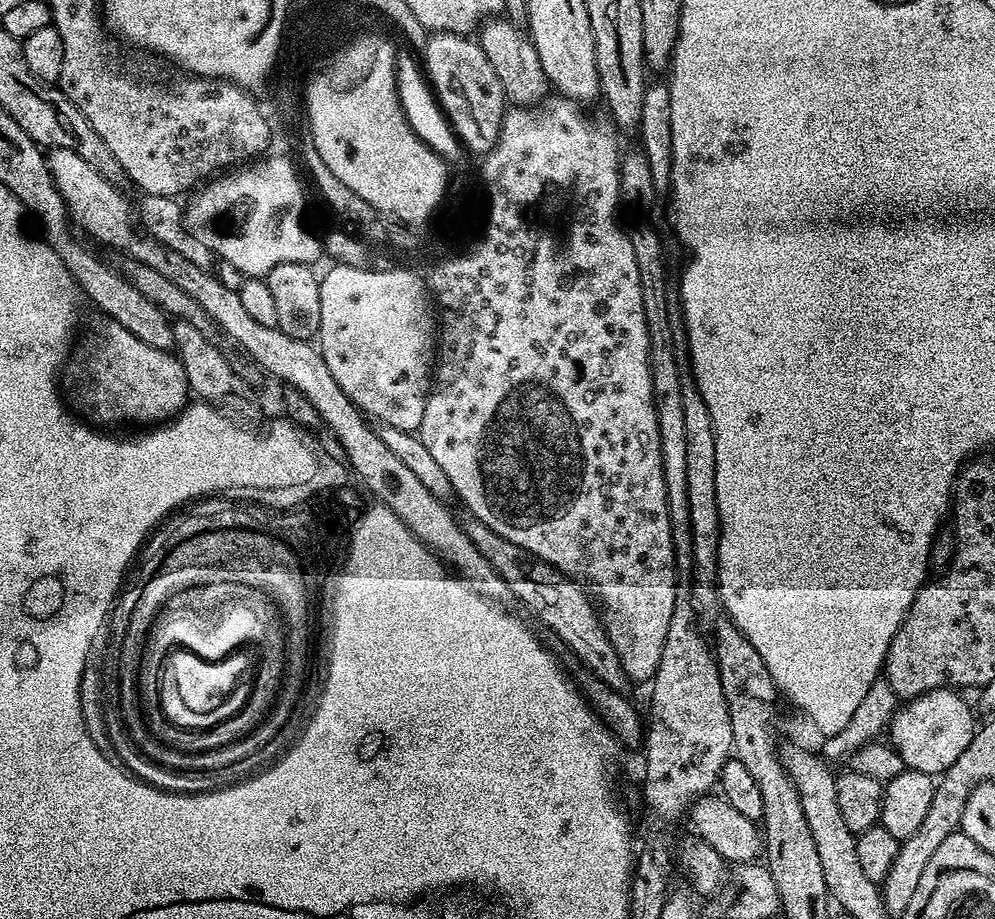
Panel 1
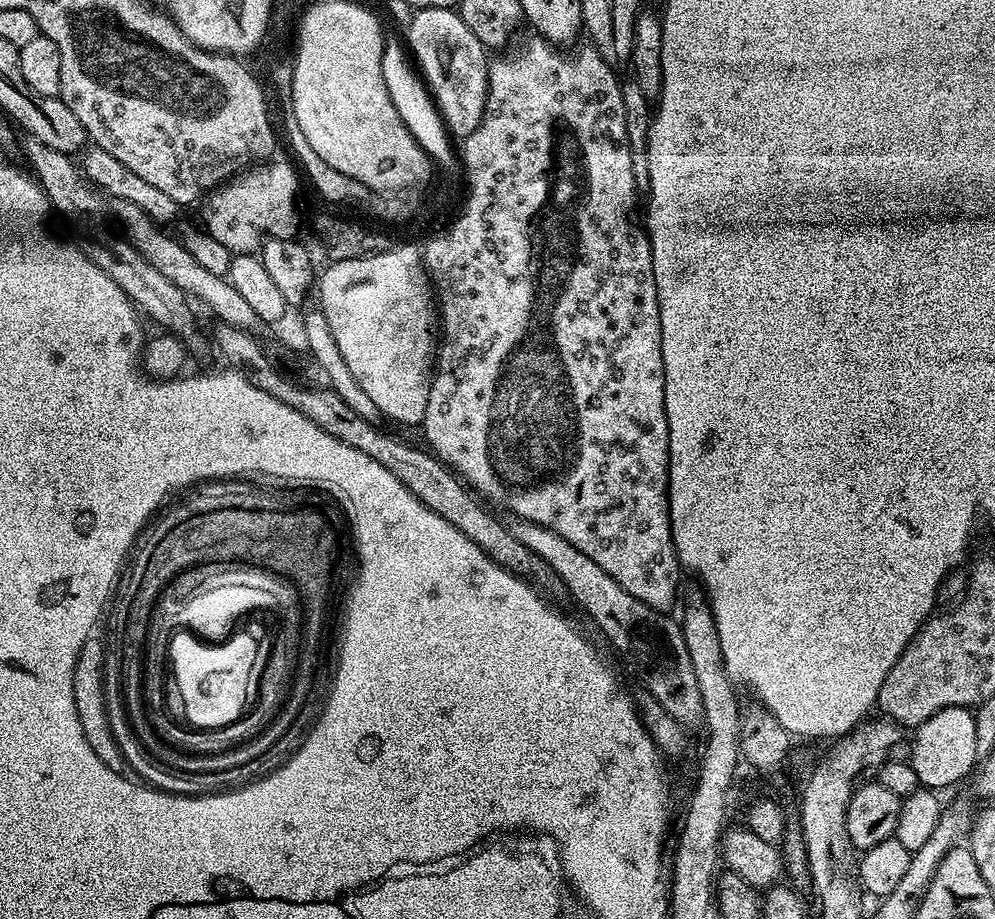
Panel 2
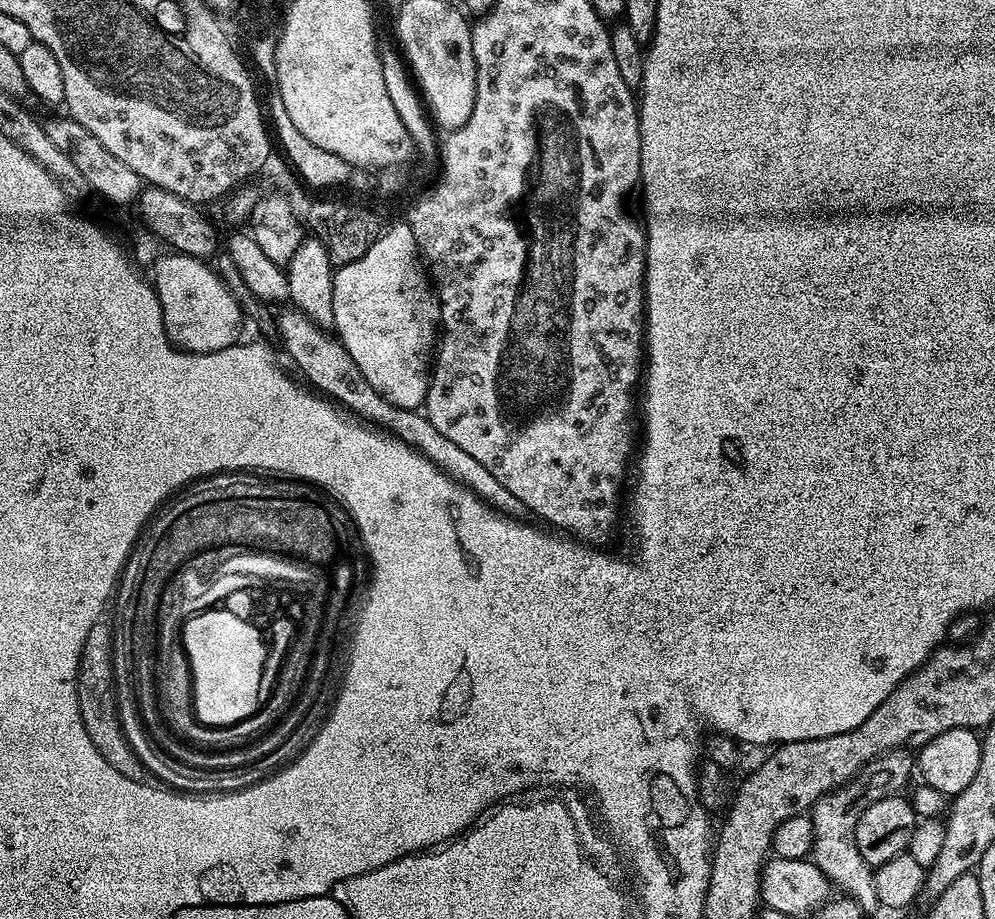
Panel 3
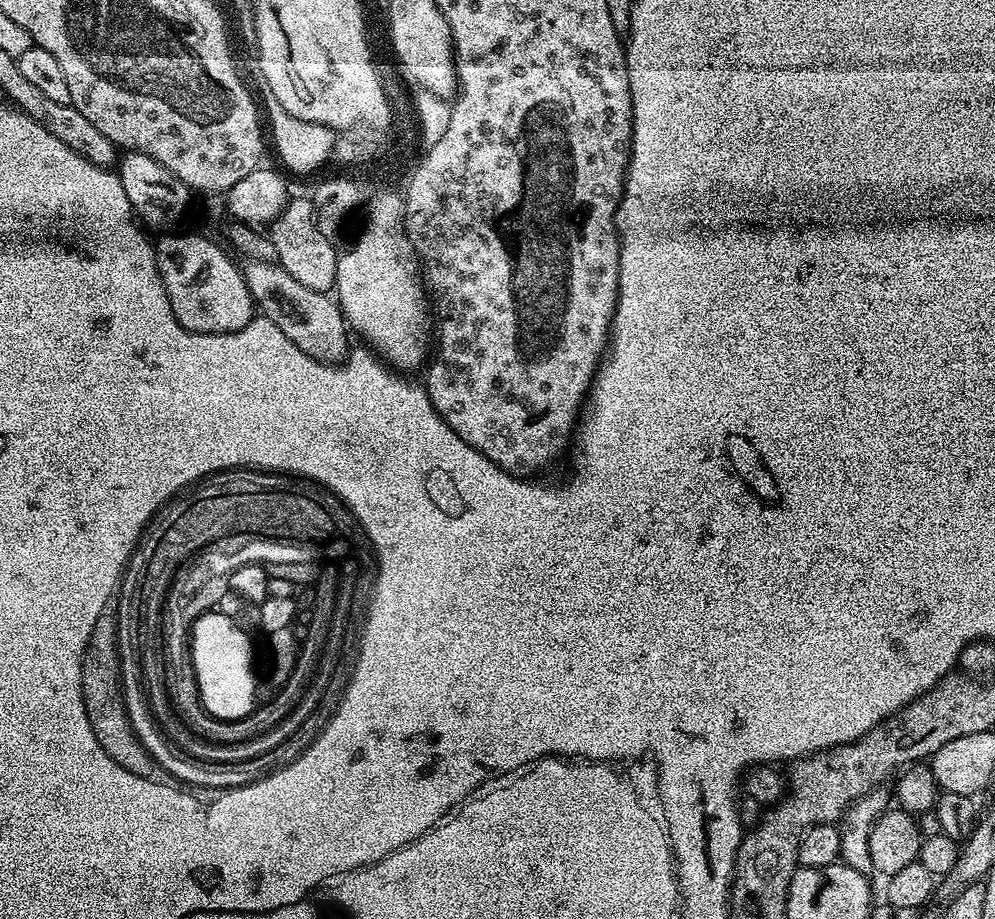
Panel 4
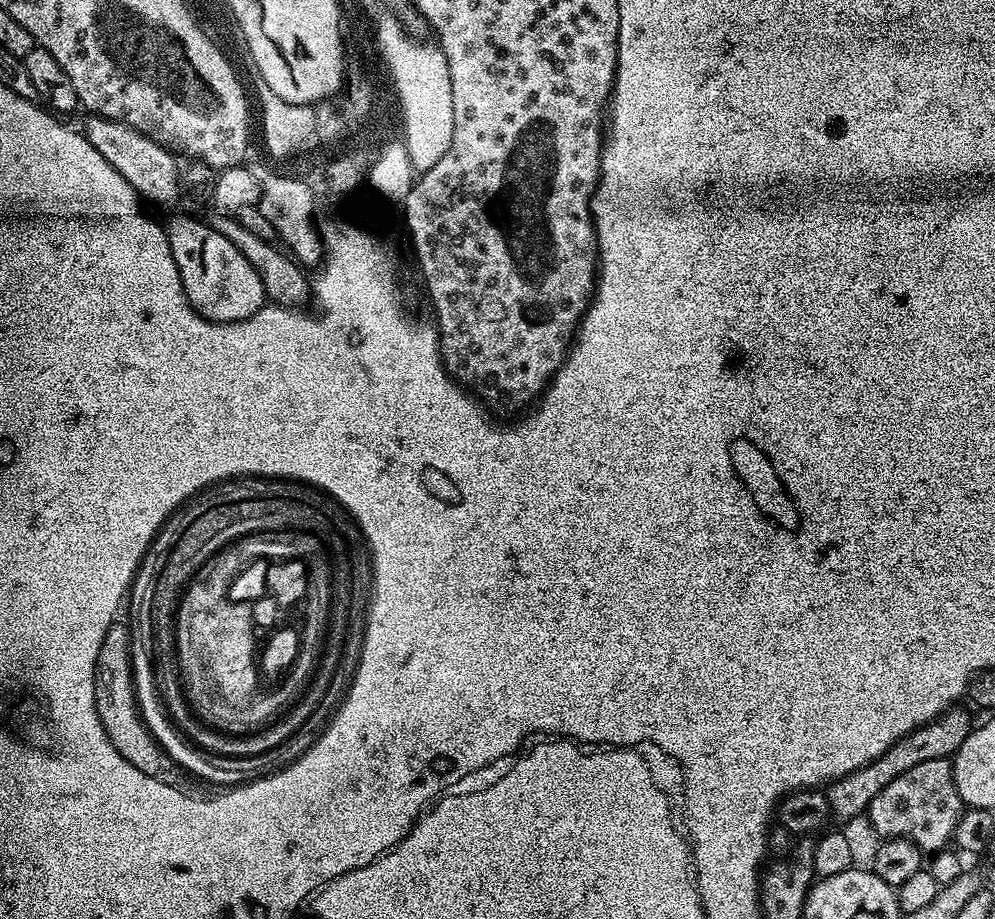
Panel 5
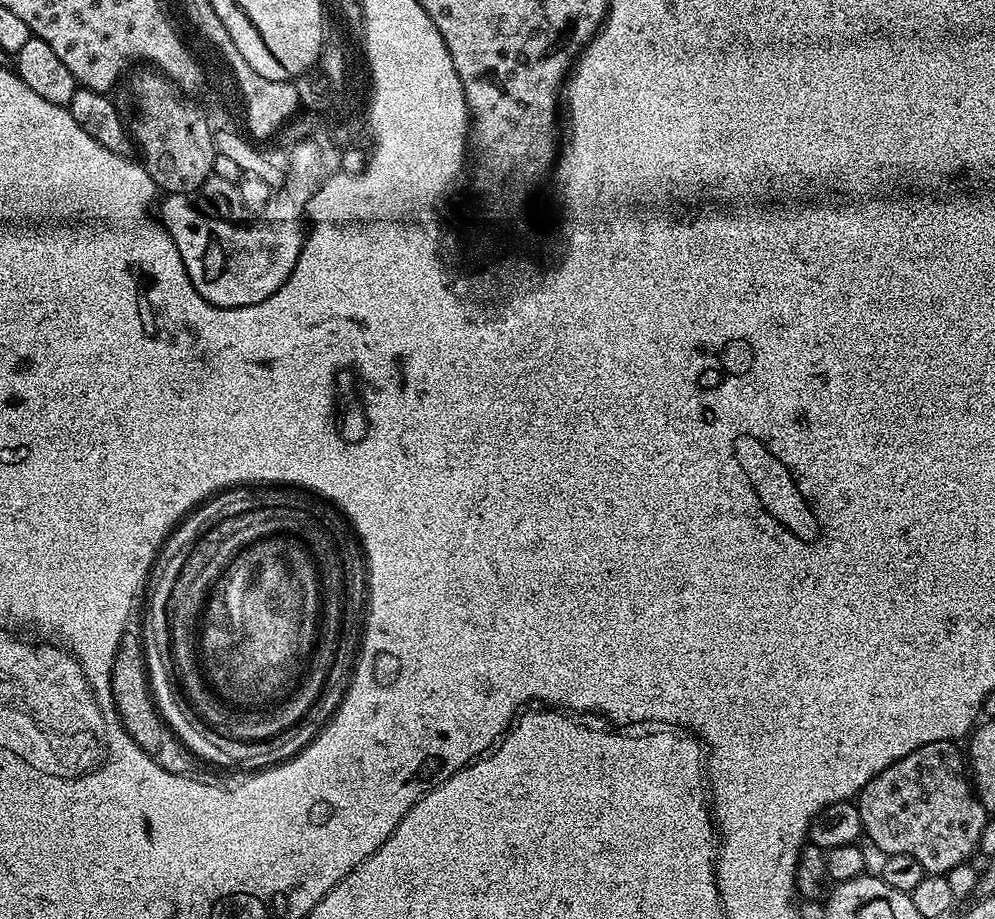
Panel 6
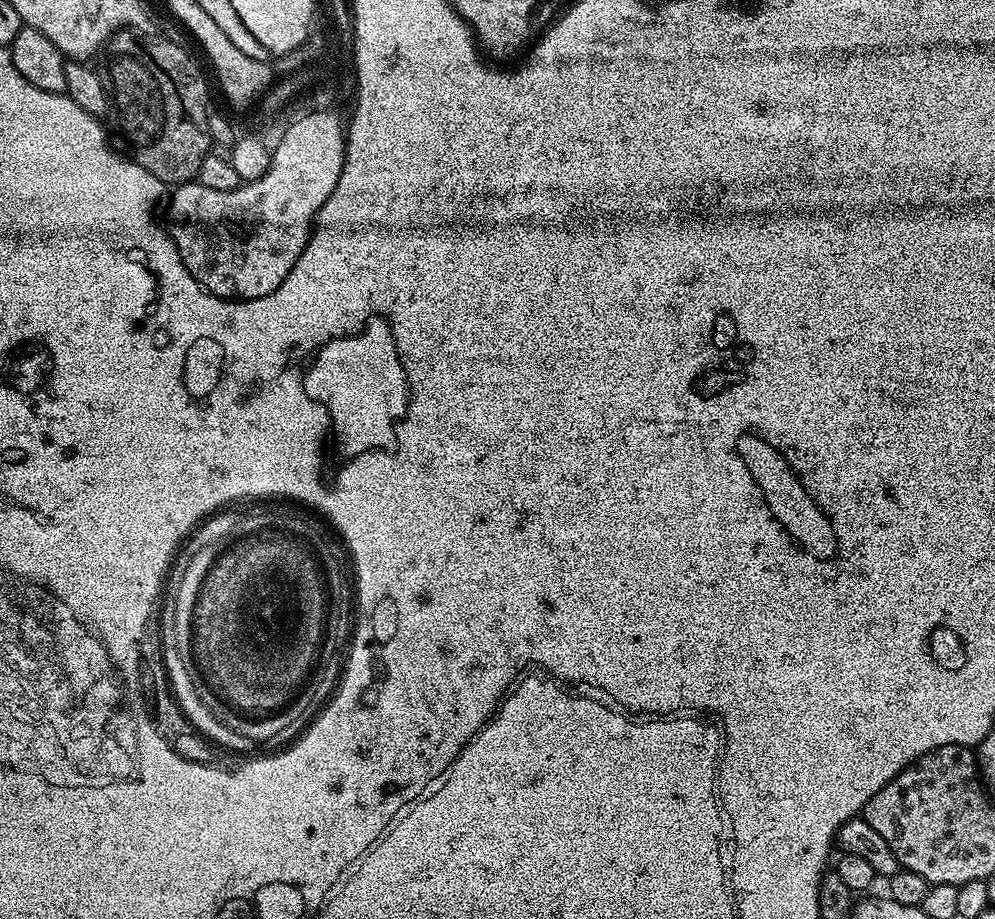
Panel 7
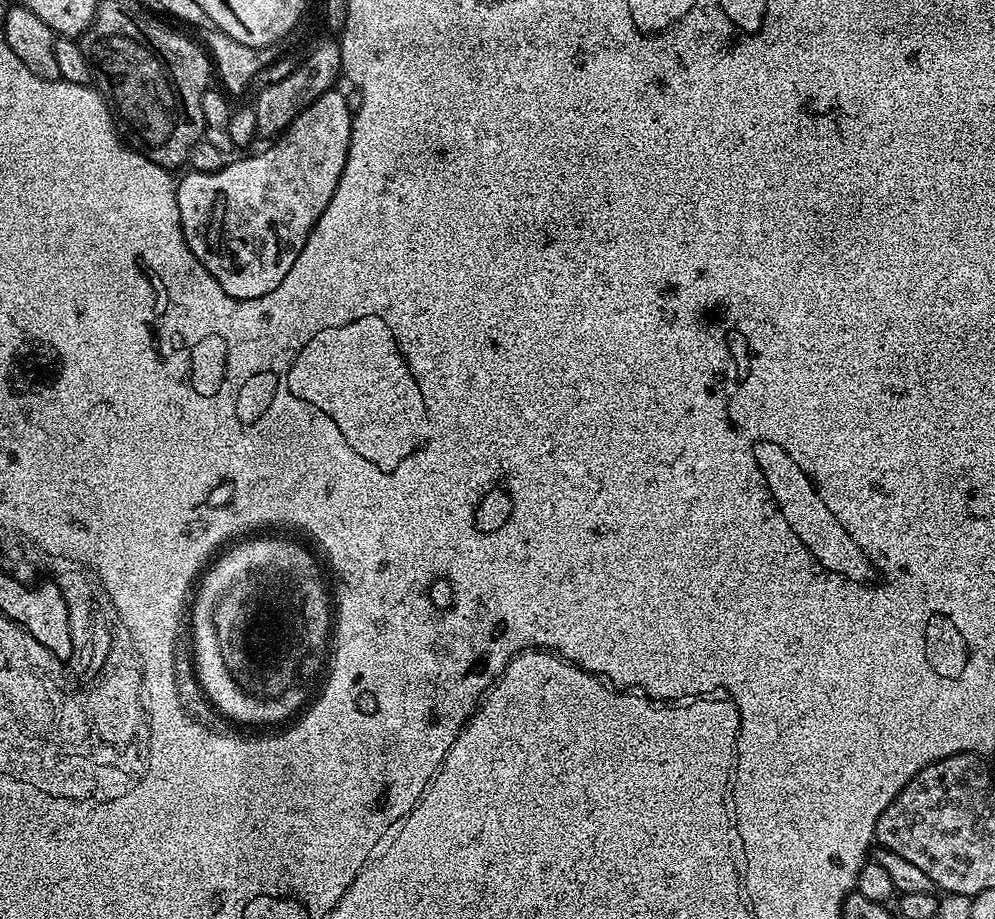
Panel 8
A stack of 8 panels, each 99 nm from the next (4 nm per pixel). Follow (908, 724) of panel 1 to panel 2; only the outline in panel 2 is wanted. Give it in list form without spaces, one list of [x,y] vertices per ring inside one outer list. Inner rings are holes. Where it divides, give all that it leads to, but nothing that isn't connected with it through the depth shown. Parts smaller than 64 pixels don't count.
[[[947,708],[934,714],[915,729],[910,763],[921,785],[928,790],[941,790],[973,775],[978,764],[976,751],[976,718],[969,709]]]

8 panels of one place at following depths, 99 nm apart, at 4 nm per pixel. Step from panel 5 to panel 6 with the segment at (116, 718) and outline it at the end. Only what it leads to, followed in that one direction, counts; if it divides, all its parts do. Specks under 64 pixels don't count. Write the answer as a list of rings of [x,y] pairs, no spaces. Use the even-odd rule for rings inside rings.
[[[133,618],[126,622],[126,630],[122,634],[122,642],[118,642],[118,654],[114,658],[114,670],[112,671],[112,702],[114,705],[114,711],[117,716],[120,717],[120,726],[126,730],[126,734],[130,734],[130,738],[134,738],[134,742],[142,750],[146,750],[154,759],[158,762],[158,766],[162,766],[162,770],[170,770],[170,774],[178,774],[179,776],[191,776],[195,777],[196,772],[200,768],[201,761],[186,747],[186,745],[180,740],[179,735],[173,732],[169,724],[164,721],[164,717],[160,715],[160,711],[156,709],[156,698],[154,693],[150,690],[150,682],[148,681],[148,649],[146,647],[146,628],[143,623],[139,624],[139,619]]]

